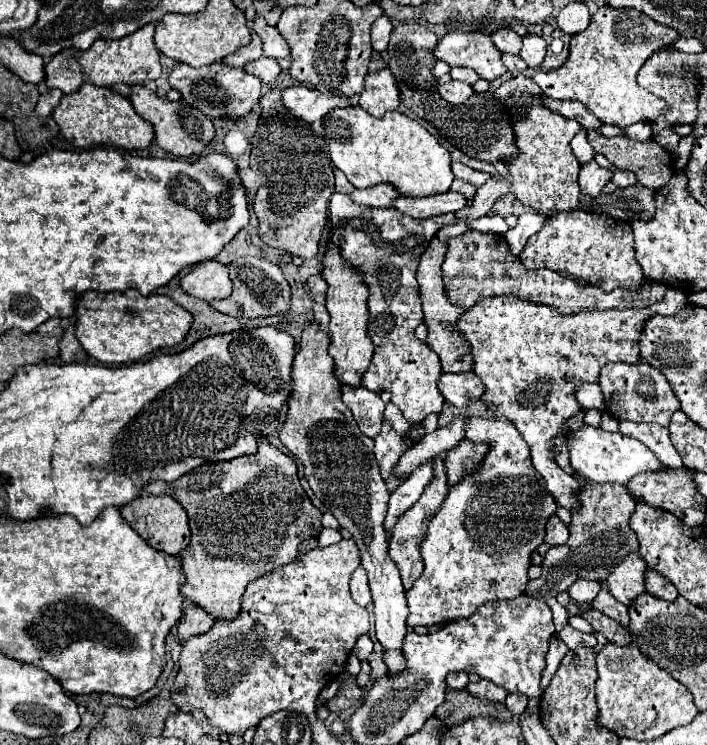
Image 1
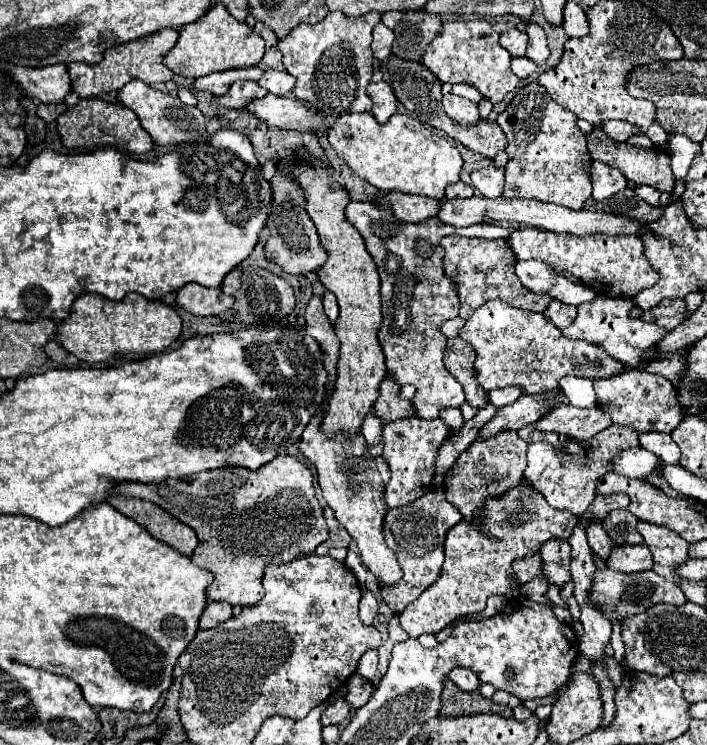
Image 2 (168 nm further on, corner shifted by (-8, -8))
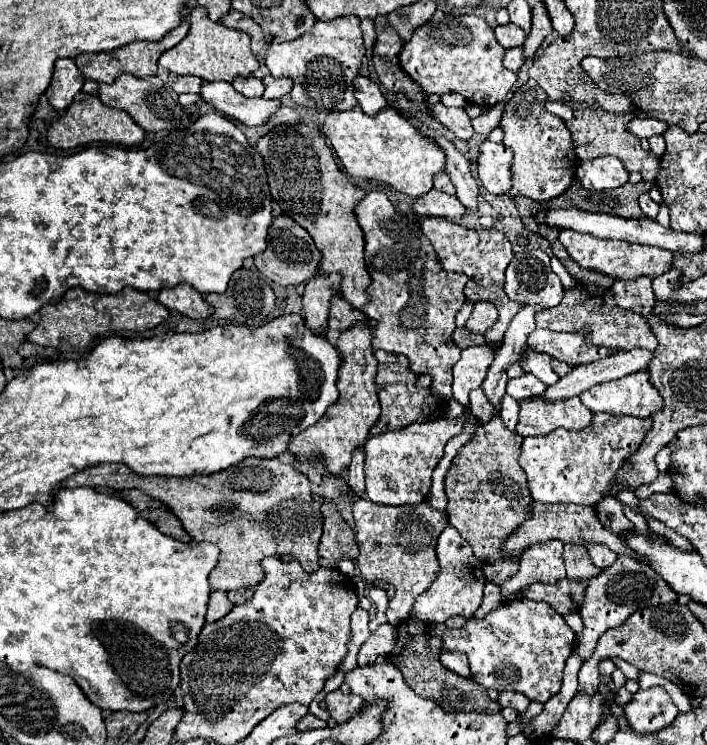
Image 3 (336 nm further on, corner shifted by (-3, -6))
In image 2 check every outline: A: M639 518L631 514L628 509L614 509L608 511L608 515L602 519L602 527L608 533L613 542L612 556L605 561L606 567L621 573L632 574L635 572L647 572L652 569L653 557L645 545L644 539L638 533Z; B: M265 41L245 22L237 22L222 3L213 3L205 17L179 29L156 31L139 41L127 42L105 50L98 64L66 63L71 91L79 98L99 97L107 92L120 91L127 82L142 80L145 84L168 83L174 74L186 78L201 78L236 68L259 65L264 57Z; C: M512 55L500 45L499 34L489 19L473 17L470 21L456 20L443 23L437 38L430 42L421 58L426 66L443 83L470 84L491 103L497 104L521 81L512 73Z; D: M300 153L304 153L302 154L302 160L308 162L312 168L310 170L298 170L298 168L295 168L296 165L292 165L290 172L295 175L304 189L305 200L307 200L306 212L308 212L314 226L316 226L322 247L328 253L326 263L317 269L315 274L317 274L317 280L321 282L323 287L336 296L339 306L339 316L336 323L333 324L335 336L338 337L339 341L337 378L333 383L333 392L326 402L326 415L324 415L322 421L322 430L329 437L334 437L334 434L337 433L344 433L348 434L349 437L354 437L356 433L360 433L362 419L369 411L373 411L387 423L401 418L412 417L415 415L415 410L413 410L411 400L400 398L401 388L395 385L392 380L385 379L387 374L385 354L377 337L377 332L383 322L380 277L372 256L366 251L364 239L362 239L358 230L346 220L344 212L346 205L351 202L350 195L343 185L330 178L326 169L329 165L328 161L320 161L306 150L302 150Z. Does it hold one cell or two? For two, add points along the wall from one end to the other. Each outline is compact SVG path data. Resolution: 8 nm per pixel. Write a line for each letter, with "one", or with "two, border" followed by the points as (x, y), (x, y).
A: two, border (644, 544), (624, 544), (613, 549)
B: two, border (177, 29), (175, 42), (161, 58), (161, 61), (174, 73)
C: one
D: two, border (384, 378), (379, 383), (378, 395), (372, 405), (373, 410)

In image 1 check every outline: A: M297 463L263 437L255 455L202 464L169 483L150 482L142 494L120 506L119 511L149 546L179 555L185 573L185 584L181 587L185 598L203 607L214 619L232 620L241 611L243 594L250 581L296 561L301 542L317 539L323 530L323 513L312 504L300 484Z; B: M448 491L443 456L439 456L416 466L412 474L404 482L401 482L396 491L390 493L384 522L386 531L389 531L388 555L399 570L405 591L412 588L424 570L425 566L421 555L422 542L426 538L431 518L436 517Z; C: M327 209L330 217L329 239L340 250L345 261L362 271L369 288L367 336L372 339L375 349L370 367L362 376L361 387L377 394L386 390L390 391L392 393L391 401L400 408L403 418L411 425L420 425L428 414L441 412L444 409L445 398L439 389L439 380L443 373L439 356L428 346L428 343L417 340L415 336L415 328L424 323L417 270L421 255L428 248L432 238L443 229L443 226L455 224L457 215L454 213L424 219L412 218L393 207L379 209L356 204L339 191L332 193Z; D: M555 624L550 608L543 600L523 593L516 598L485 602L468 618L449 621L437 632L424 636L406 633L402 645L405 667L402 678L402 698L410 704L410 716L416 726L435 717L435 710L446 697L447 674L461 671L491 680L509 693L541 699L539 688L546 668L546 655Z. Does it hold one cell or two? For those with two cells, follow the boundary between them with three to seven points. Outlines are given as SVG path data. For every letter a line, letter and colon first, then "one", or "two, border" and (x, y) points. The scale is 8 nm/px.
A: two, border (144, 492), (154, 495), (169, 495), (180, 504), (186, 513), (190, 538), (179, 554)
B: two, border (433, 460), (432, 478), (426, 484), (420, 496), (397, 518), (389, 531)
C: one
D: one

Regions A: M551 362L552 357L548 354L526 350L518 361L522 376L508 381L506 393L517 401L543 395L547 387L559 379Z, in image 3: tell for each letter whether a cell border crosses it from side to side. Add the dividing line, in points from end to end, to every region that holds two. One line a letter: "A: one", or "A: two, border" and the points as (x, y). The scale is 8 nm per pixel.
A: two, border (522, 373), (528, 372), (536, 375), (547, 386)

